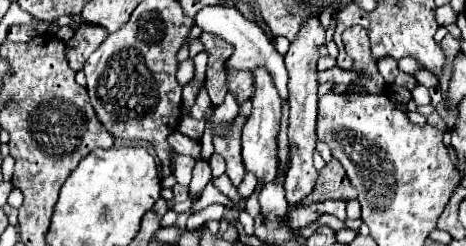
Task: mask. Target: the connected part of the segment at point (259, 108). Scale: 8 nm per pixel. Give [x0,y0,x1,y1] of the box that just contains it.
[243,68,281,184]

